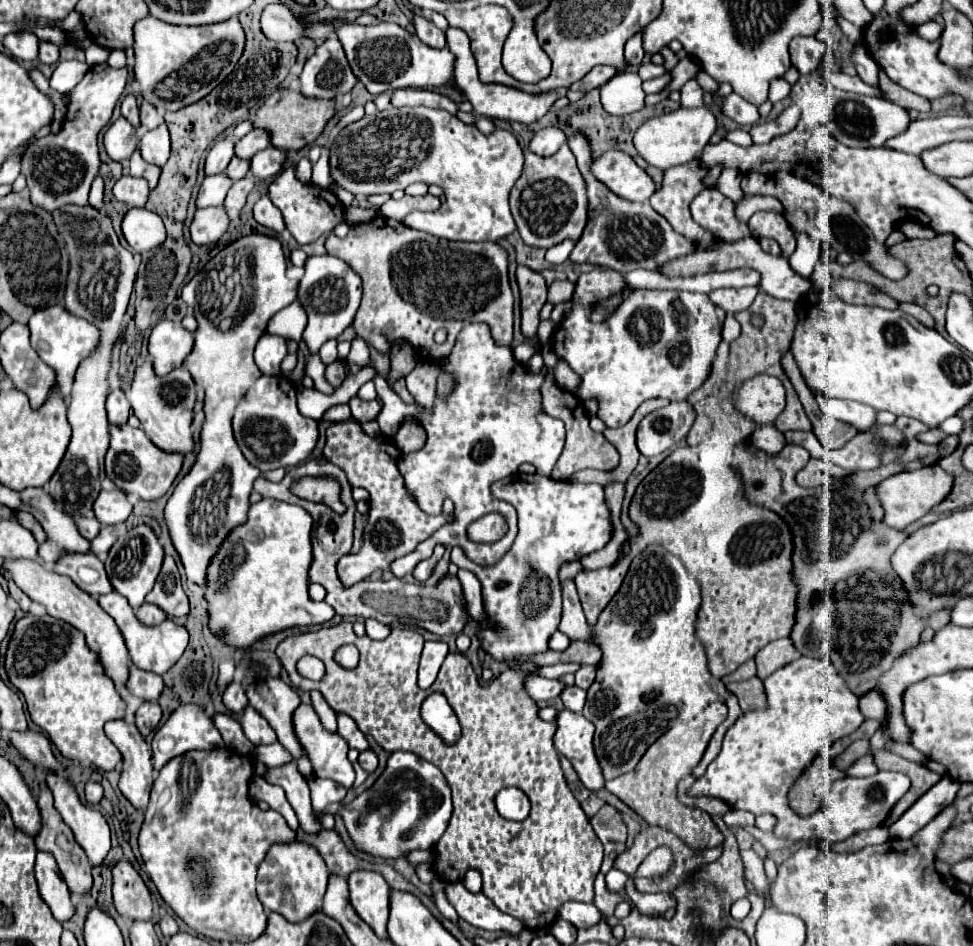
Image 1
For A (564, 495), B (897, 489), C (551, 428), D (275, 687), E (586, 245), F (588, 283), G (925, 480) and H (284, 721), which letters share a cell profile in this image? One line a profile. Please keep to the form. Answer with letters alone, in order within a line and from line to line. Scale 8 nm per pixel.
A
B G
C
D H
E
F

